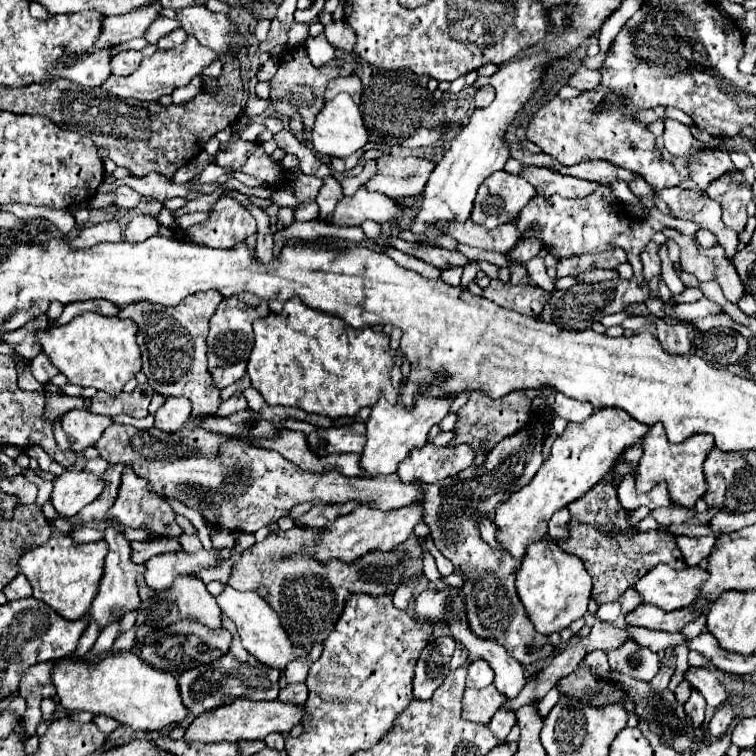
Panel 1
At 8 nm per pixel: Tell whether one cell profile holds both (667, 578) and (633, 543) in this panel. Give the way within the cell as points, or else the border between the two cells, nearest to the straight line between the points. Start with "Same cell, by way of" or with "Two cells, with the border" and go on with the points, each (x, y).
Two cells, with the border (634, 587), (649, 570), (652, 570), (659, 564), (666, 564), (675, 570), (684, 570), (686, 567)

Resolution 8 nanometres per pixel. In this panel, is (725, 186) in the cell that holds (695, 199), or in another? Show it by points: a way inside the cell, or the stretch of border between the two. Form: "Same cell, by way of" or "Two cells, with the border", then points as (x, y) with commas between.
Two cells, with the border (707, 196), (709, 196), (711, 200), (714, 200), (715, 202), (721, 204), (723, 222), (729, 228), (732, 228), (734, 231), (737, 231), (738, 233)

